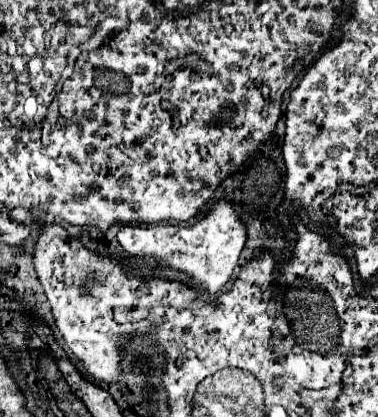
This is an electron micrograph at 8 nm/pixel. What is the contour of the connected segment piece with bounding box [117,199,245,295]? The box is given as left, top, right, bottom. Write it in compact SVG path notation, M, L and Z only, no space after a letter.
M221 199L205 219L195 225L127 225L117 233L123 251L131 255L145 255L171 269L199 281L209 295L215 295L231 279L245 245L245 229L231 207L229 199Z

